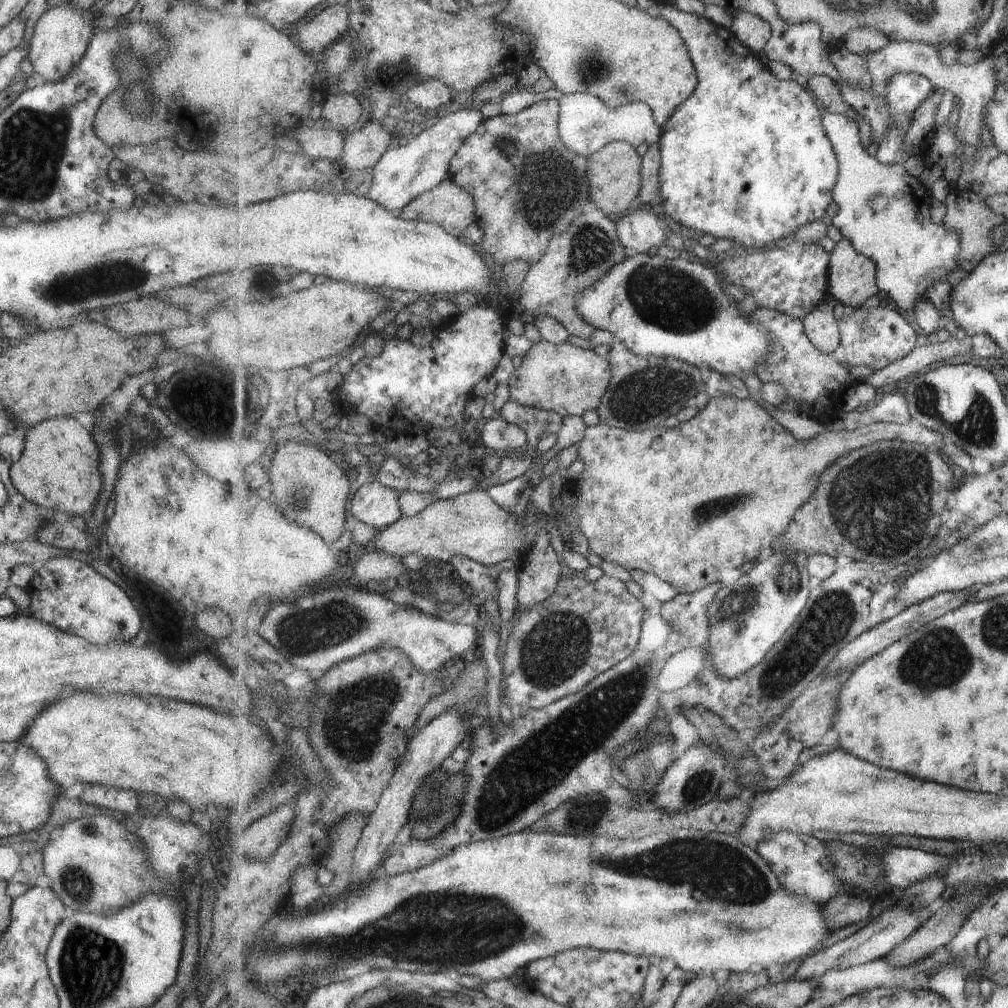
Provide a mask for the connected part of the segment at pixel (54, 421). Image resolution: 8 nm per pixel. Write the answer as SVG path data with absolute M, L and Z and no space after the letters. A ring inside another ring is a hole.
M69 415L45 419L25 431L24 449L8 471L13 486L26 498L28 506L39 504L71 516L91 511L101 488L98 449L91 433Z

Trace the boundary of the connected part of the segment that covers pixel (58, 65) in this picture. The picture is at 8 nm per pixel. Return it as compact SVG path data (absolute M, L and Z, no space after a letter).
M65 1L47 8L32 28L26 57L37 75L36 79L41 77L47 83L57 83L68 74L77 61L81 60L92 35L91 24L93 25L95 16L88 10L67 6L68 3Z

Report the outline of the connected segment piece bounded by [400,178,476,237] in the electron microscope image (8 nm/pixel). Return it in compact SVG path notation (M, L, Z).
M451 178L444 180L433 190L413 199L401 212L406 221L431 221L444 227L454 237L461 236L473 222L476 222L476 199Z

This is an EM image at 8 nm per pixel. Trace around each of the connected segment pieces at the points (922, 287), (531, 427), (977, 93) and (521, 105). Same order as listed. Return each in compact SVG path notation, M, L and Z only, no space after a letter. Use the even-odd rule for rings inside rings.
M824 112L821 115L821 122L823 122L823 130L825 130L825 134L827 134L827 138L831 140L831 146L835 149L835 154L837 154L837 162L839 162L839 176L837 176L837 184L835 184L835 188L833 188L833 201L838 206L838 211L832 219L832 222L836 228L841 232L842 236L846 239L849 239L855 246L856 250L861 254L867 255L869 258L872 258L876 262L876 279L878 282L878 286L881 291L888 295L888 298L892 298L894 302L897 304L897 308L904 313L904 315L911 316L913 310L913 306L915 306L915 302L919 300L919 298L926 299L926 292L929 286L931 286L934 282L937 281L945 281L950 280L953 282L956 277L960 276L960 272L958 271L959 266L959 256L961 250L962 240L960 235L956 233L956 231L949 231L948 228L943 224L937 225L933 222L933 218L931 218L931 206L930 203L930 193L929 190L917 179L917 177L911 176L907 170L903 167L903 165L886 165L885 163L879 162L877 160L876 155L871 155L866 151L866 148L862 145L861 142L861 133L860 126L850 118L843 116L842 114ZM871 194L877 194L881 196L883 194L885 198L888 198L889 204L881 212L875 212L875 210L871 210L869 206L871 206L871 198L877 198L877 196L871 196Z
M509 399L497 413L508 423L515 423L527 432L525 457L534 457L537 452L539 439L542 434L557 434L563 426L564 416L553 411L523 406Z
M890 41L881 50L863 55L865 66L867 66L872 78L873 94L885 96L890 78L897 73L919 73L925 75L936 87L941 87L952 92L962 103L958 121L954 125L953 134L967 146L967 148L977 148L982 146L981 128L982 119L987 103L995 96L997 88L997 69L996 53L991 52L984 56L983 60L971 66L961 65L960 63L945 66L940 57L940 45L935 46L931 43L914 43L913 41Z
M555 86L555 90L541 92L541 94L527 92L527 90L525 92L515 90L501 102L501 108L503 108L505 115L514 115L538 102L549 99L560 102L560 135L562 141L582 157L595 154L610 142L627 141L635 148L639 148L641 144L649 146L655 144L661 138L662 127L656 123L652 108L647 103L631 103L614 109L608 107L595 95L587 93L565 94Z

